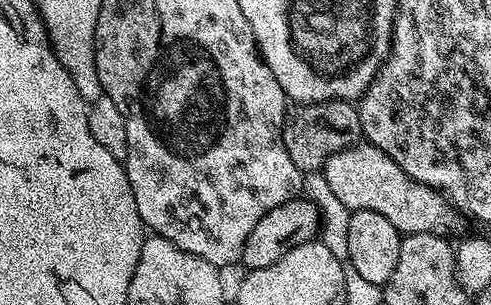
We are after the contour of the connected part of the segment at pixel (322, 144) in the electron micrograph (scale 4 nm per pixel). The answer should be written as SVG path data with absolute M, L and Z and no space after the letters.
M346 99L298 103L289 106L284 112L282 141L286 145L286 153L290 153L290 161L294 161L302 173L319 172L331 155L347 147L355 147L361 142L363 134L359 110Z

